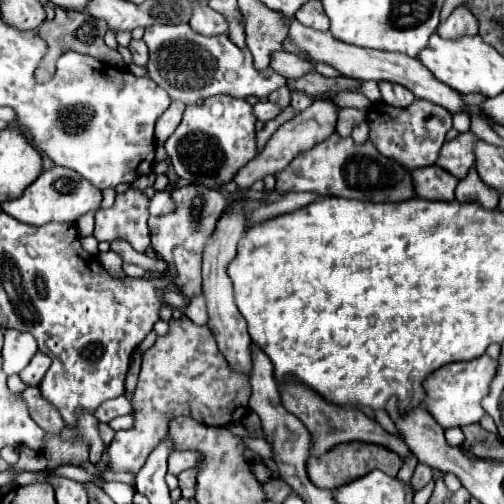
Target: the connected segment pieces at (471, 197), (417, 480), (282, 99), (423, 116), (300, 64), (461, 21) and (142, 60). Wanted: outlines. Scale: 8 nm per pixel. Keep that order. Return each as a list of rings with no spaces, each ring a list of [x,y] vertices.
[[[471,167],[469,175],[459,181],[459,185],[455,189],[455,199],[461,201],[461,203],[465,203],[465,201],[477,201],[485,209],[495,209],[497,203],[499,203],[497,193],[491,187],[485,187],[485,183],[481,183],[475,167]]]
[[[419,463],[419,465],[417,465],[417,469],[415,469],[415,473],[413,473],[411,487],[413,487],[415,491],[419,491],[419,489],[423,489],[431,479],[433,479],[433,469],[431,469],[429,465]]]
[[[275,89],[267,99],[271,103],[277,103],[279,107],[287,107],[289,101],[291,101],[291,91],[289,89]]]
[[[415,99],[409,107],[393,107],[385,101],[379,101],[377,105],[373,103],[367,111],[367,123],[369,139],[373,139],[377,151],[381,151],[381,155],[389,159],[397,159],[397,163],[401,163],[409,171],[433,165],[445,141],[445,133],[453,127],[449,111],[423,99]]]
[[[275,51],[271,55],[271,65],[269,65],[273,71],[277,71],[279,75],[283,77],[301,77],[309,71],[313,71],[313,65],[309,61],[303,61],[299,57],[295,57],[293,53],[287,53],[287,51]]]
[[[459,5],[439,27],[437,33],[443,39],[457,39],[461,35],[477,35],[477,17],[465,7]]]
[[[131,39],[129,51],[131,51],[131,55],[133,55],[133,63],[135,63],[135,65],[147,65],[149,51],[147,51],[147,47],[145,47],[145,41],[135,41],[135,39]]]

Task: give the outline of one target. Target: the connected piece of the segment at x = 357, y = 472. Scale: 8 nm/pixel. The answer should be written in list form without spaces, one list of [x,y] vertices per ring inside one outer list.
[[[351,441],[351,443],[341,443],[333,449],[329,449],[325,455],[319,457],[309,457],[307,461],[307,471],[309,479],[321,487],[321,489],[337,489],[343,487],[345,483],[351,483],[351,479],[359,479],[361,475],[367,475],[373,469],[381,469],[383,473],[395,477],[403,465],[403,459],[397,457],[393,451],[381,445],[371,445],[371,443],[361,443],[361,441]]]

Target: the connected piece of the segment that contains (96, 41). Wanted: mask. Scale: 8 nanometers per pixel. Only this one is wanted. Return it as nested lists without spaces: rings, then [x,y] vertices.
[[[55,7],[55,17],[51,21],[43,21],[37,29],[37,33],[41,35],[41,39],[45,39],[47,43],[47,55],[45,59],[41,61],[41,67],[37,67],[37,75],[35,79],[39,83],[43,81],[49,81],[53,77],[53,71],[55,71],[55,61],[65,53],[65,51],[77,51],[77,53],[85,53],[85,55],[91,55],[95,57],[97,61],[101,63],[109,63],[109,65],[121,65],[123,63],[123,57],[115,51],[115,49],[109,49],[103,41],[103,35],[107,33],[107,23],[103,19],[93,19],[87,11],[69,11],[69,9],[59,9]]]

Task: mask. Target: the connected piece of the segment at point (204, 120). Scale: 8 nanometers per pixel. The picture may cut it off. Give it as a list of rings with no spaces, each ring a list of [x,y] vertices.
[[[215,95],[203,103],[191,103],[175,133],[163,143],[177,177],[195,185],[219,189],[255,157],[255,115],[245,99]]]

